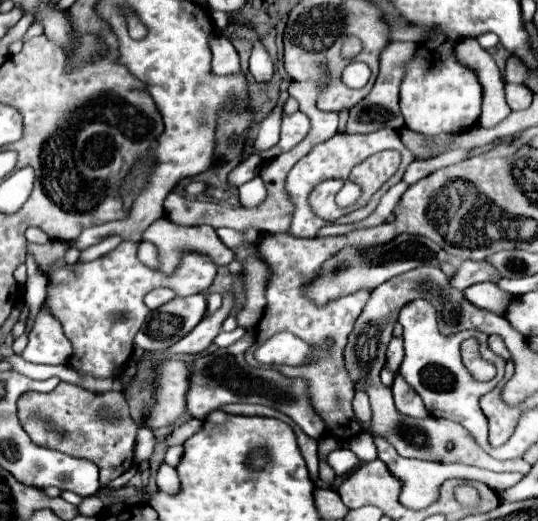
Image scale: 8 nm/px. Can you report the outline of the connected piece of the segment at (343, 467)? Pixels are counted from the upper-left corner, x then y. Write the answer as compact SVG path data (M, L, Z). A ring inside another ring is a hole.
M346 448L332 450L332 452L326 456L326 462L334 468L336 476L348 474L348 472L352 472L352 470L360 464L360 460L358 460L350 450L346 450Z

